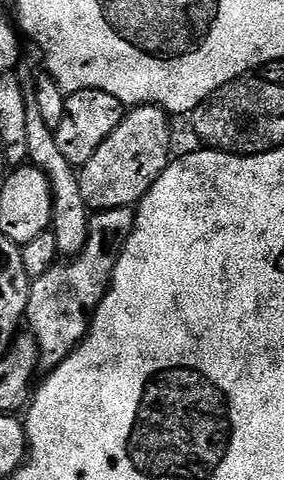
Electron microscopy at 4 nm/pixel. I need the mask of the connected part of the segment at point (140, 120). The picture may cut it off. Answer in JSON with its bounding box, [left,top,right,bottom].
[79,104,173,211]

